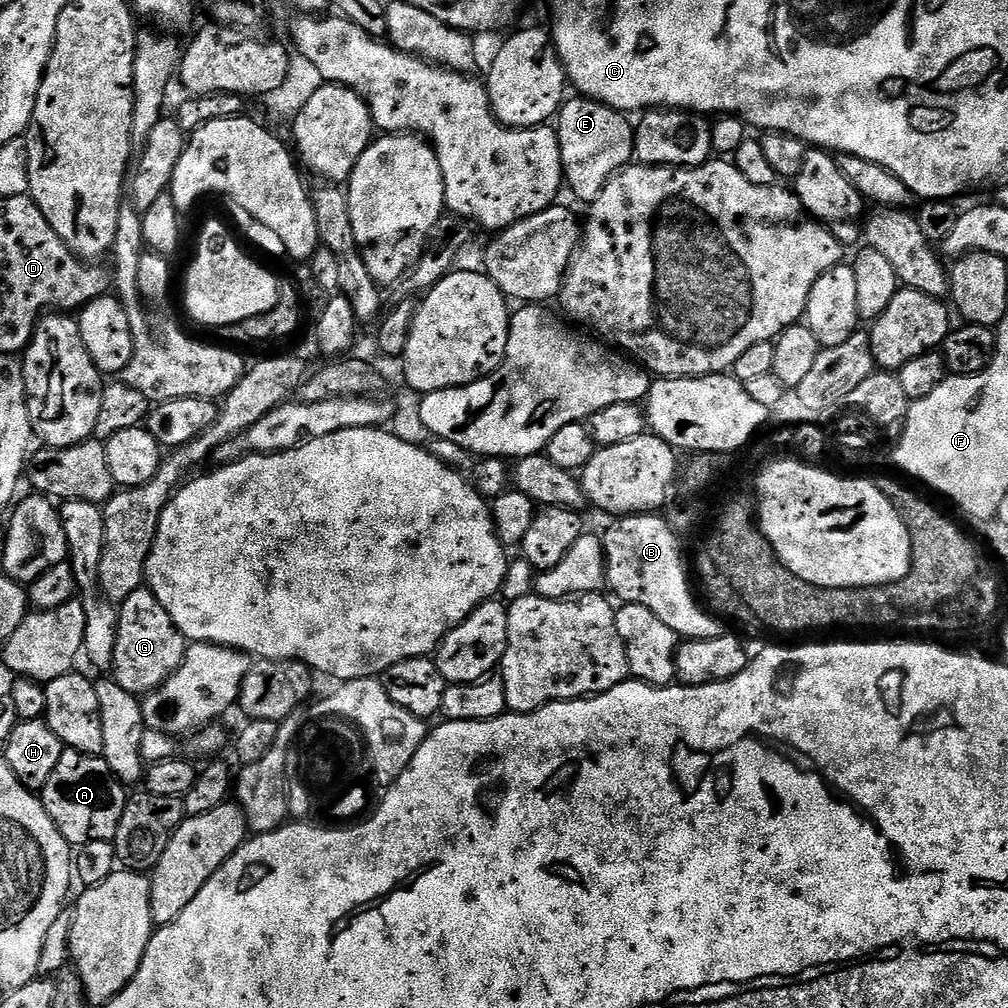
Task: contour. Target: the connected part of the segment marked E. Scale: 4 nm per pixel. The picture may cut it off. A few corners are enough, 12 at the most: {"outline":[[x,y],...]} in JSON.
{"outline":[[579,94],[554,120],[567,187],[590,202],[633,159],[625,113]]}

